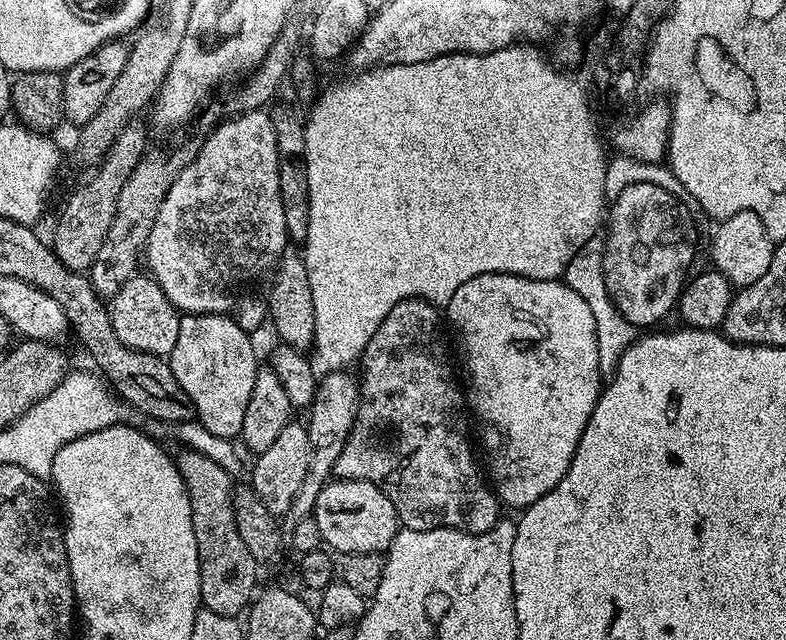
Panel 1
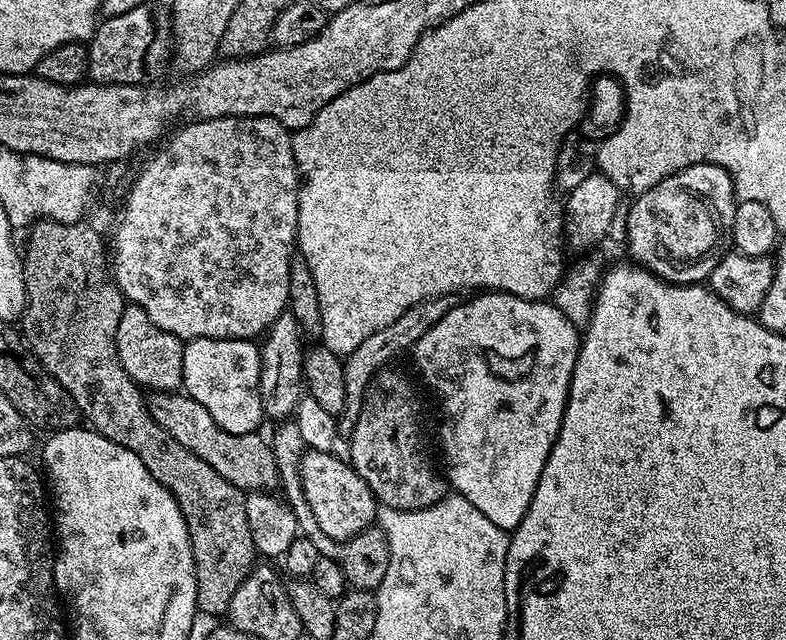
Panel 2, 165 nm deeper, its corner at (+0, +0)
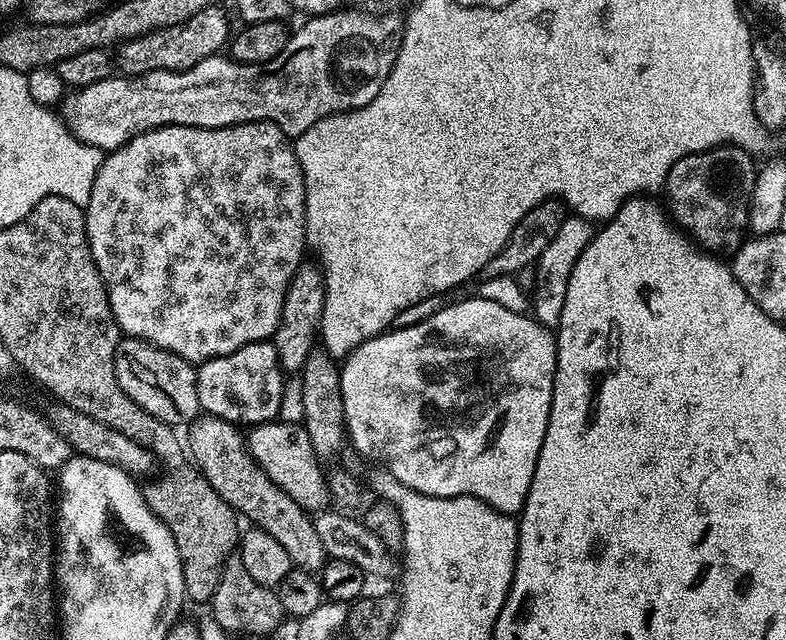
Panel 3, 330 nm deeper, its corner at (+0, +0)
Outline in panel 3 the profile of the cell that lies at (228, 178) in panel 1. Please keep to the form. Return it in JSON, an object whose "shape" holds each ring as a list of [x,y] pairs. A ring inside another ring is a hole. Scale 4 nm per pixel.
{"shape":[[[268,120],[231,124],[221,128],[195,128],[171,124],[138,134],[121,148],[107,153],[101,159],[94,186],[90,190],[90,202],[84,208],[84,225],[96,269],[108,295],[110,310],[121,333],[125,337],[145,340],[146,343],[158,346],[162,350],[178,354],[178,358],[190,361],[193,366],[230,354],[247,344],[271,341],[282,318],[282,302],[286,298],[288,284],[305,259],[305,202],[304,175],[296,157],[293,141],[277,124],[271,124]]]}

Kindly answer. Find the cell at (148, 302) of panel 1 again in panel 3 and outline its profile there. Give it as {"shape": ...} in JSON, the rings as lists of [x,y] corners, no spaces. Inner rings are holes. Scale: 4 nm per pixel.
{"shape":[[[121,339],[116,348],[116,377],[130,398],[146,414],[154,414],[163,424],[187,426],[201,415],[196,385],[196,368],[188,360],[178,358],[178,354],[162,350],[145,340]]]}

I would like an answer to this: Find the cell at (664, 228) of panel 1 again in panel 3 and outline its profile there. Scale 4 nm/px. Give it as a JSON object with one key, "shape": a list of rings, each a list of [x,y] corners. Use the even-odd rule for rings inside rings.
{"shape":[[[722,144],[719,148],[711,148],[698,154],[690,154],[678,162],[668,172],[668,180],[664,183],[663,191],[668,192],[666,211],[677,228],[685,233],[704,232],[703,247],[709,253],[719,253],[719,248],[727,254],[734,254],[744,243],[748,232],[748,207],[754,190],[757,161],[752,161],[751,151],[737,148],[731,144]]]}

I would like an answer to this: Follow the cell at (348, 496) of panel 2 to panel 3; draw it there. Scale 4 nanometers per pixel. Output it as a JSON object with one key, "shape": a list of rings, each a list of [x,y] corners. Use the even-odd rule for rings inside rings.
{"shape":[[[303,423],[257,424],[247,429],[246,443],[258,466],[262,466],[270,479],[282,486],[282,490],[286,490],[286,494],[290,494],[290,498],[294,498],[294,502],[298,502],[298,506],[302,506],[305,512],[315,514],[329,507],[326,472],[320,469],[323,468],[321,461],[316,459],[310,446],[310,434],[304,429]]]}

